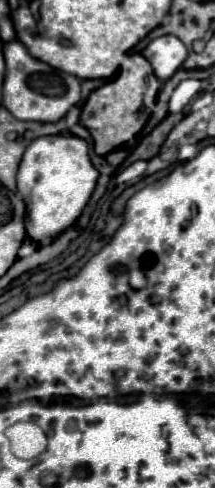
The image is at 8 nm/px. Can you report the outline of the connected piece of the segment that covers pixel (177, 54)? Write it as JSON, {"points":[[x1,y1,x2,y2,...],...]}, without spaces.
{"points":[[159,36,149,42,149,46,143,50,143,56,153,66,155,76,159,76,161,82,169,80,177,68,187,58,187,48,177,36]]}

